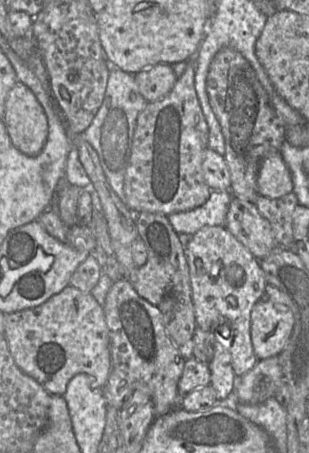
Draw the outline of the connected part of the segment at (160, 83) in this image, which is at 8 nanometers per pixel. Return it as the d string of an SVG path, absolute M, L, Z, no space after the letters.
M156 64L135 74L134 78L148 103L165 97L177 81L170 64Z

